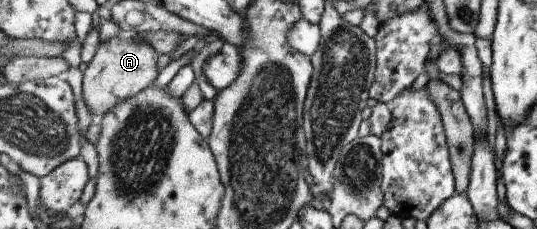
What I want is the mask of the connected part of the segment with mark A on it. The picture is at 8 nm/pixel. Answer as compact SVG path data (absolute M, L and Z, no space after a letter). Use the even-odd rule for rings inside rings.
M123 32L100 42L94 57L83 73L82 93L87 109L93 115L104 116L118 103L135 97L156 83L160 74L161 54L157 48L137 32Z

